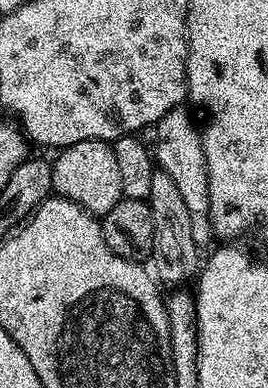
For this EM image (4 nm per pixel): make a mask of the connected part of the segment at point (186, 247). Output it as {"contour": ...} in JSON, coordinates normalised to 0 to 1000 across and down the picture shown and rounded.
{"contour":[[[597,433],[575,436],[563,454],[563,495],[549,518],[563,536],[563,559],[578,564],[563,686],[575,686],[567,693],[578,698],[582,724],[601,732],[619,727],[638,737],[631,742],[672,740],[672,727],[716,729],[757,683],[757,655],[713,611],[713,546],[698,546],[698,526],[683,518],[653,464],[638,464],[638,454],[623,454],[623,443]]]}

